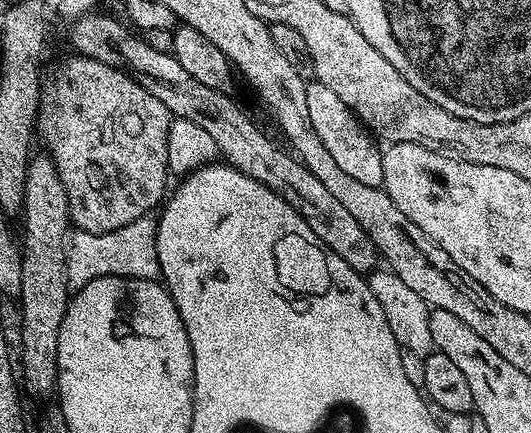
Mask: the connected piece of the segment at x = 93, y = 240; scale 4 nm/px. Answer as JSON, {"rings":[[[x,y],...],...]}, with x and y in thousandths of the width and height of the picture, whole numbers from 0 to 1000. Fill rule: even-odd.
{"rings":[[[286,494],[254,501],[247,520],[217,529],[209,538],[164,538],[143,529],[132,531],[122,575],[122,635],[137,635],[137,667],[164,658],[186,640],[239,640],[241,644],[303,644],[299,584],[296,582],[296,510]]]}

